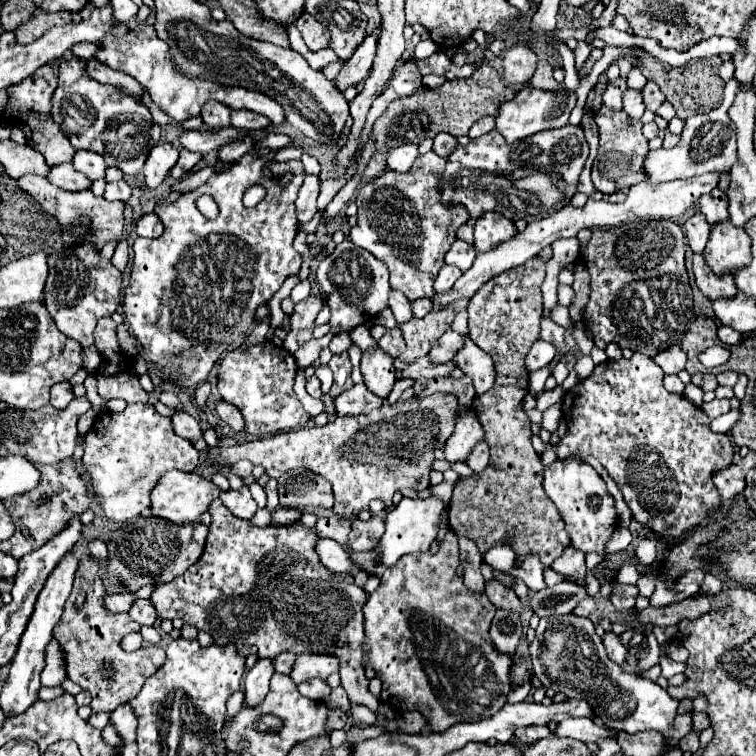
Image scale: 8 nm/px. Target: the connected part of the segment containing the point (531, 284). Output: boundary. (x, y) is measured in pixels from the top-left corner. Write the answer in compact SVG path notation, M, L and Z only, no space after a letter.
M532 258L530 262L502 272L494 282L488 282L468 304L468 336L474 344L478 344L484 352L488 352L494 360L496 368L496 382L494 386L476 398L476 412L478 420L484 430L484 440L490 446L490 464L480 476L480 482L456 482L454 494L448 504L448 524L450 530L460 538L466 536L476 542L480 552L486 552L494 544L500 544L504 534L508 534L514 540L514 552L520 560L524 560L528 554L536 554L544 568L548 568L558 556L562 556L564 548L570 544L570 536L566 536L566 530L562 526L562 518L558 518L558 510L554 510L554 504L550 498L546 498L546 492L542 488L542 474L544 466L540 464L540 456L532 448L530 436L530 420L522 410L522 398L528 394L528 370L524 366L524 358L530 350L530 346L538 340L540 334L540 318L542 318L542 292L540 286L544 282L544 260Z

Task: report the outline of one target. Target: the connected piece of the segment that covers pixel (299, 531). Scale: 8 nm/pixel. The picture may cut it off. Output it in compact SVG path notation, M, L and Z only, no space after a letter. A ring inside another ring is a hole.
M218 498L208 506L208 512L212 516L212 524L210 524L210 534L208 534L206 548L200 560L176 580L168 584L158 584L152 594L152 604L158 616L170 618L170 620L182 618L184 622L194 624L198 630L208 632L214 638L214 642L218 642L220 646L236 644L240 654L246 654L246 656L256 654L260 658L276 658L278 654L286 650L296 652L296 654L302 654L302 652L334 654L340 660L340 678L342 678L342 688L348 694L348 700L352 704L362 704L370 708L372 712L378 712L380 700L368 692L368 680L366 676L362 676L362 650L360 650L360 644L364 638L362 606L366 604L368 596L360 586L354 584L354 578L350 574L330 576L330 572L322 566L314 550L316 540L318 540L316 530L304 528L300 524L256 528L248 520L240 520L232 516ZM332 606L340 608L340 616L338 620L332 620L332 622L328 620L326 626L322 626L320 620L316 620L318 612Z

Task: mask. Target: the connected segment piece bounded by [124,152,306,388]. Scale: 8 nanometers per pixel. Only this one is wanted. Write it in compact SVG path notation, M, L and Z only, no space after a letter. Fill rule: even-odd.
M250 152L238 162L234 162L228 170L214 172L206 184L182 194L176 202L156 204L154 212L164 224L164 234L156 240L136 238L132 246L134 260L130 284L124 290L124 316L130 322L134 336L144 346L146 356L164 374L164 378L174 380L176 386L196 388L198 384L202 384L214 362L228 348L240 342L244 334L250 332L250 326L256 320L256 308L266 304L290 274L300 272L302 256L294 250L292 242L298 232L294 200L304 182L304 176L306 172L300 160L274 162ZM264 168L270 168L274 178L282 176L284 172L292 172L294 178L288 186L278 186L274 178L264 176ZM252 184L264 186L266 196L254 208L246 208L242 204L242 196ZM202 194L210 194L220 208L220 214L214 222L206 220L196 208L196 198Z

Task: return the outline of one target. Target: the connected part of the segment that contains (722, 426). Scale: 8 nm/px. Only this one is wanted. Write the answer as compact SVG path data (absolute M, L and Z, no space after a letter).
M730 410L730 412L726 412L724 416L718 416L718 418L714 418L712 422L710 422L710 430L712 432L728 432L736 422L738 422L738 418L740 418L740 412L738 410Z

